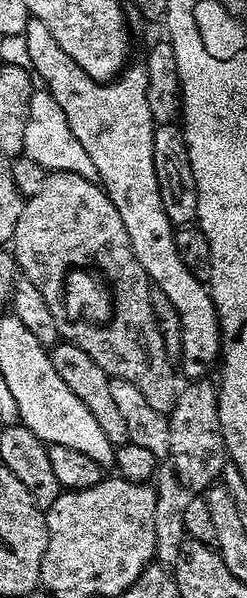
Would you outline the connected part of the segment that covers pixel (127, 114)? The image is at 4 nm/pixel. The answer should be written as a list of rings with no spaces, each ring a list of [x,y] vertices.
[[[28,18],[25,34],[27,44],[29,45],[31,71],[38,78],[39,75],[43,78],[42,86],[51,94],[53,101],[57,101],[57,105],[61,105],[61,109],[65,109],[65,121],[69,121],[69,129],[73,129],[73,137],[77,137],[77,141],[81,141],[81,149],[85,149],[85,153],[89,153],[89,157],[93,160],[93,165],[97,165],[97,173],[99,174],[98,182],[101,184],[103,190],[106,191],[109,201],[113,201],[113,205],[117,205],[117,213],[121,213],[121,221],[125,221],[125,233],[129,233],[129,245],[133,245],[133,253],[137,257],[137,261],[141,261],[141,269],[145,269],[145,273],[152,284],[159,287],[161,293],[165,293],[165,297],[169,297],[169,301],[173,301],[173,309],[177,309],[177,317],[181,317],[181,357],[177,363],[181,368],[182,374],[184,376],[187,374],[188,376],[186,378],[191,381],[208,378],[212,374],[210,371],[213,370],[212,372],[214,372],[216,370],[217,364],[221,359],[223,342],[221,341],[221,333],[219,332],[219,318],[217,317],[217,309],[211,300],[211,292],[208,284],[197,281],[197,277],[193,277],[193,273],[189,273],[189,269],[185,269],[185,265],[181,262],[181,257],[177,253],[177,245],[175,244],[176,228],[169,221],[169,217],[165,213],[165,205],[161,205],[161,189],[157,185],[157,169],[153,169],[153,137],[155,136],[157,124],[153,113],[149,113],[149,97],[147,96],[149,77],[147,76],[146,66],[128,66],[118,77],[106,83],[99,83],[97,80],[89,78],[81,69],[81,65],[77,65],[77,61],[73,61],[73,57],[69,57],[69,53],[65,53],[65,49],[61,49],[61,45],[57,45],[57,41],[53,41],[53,33],[49,33],[49,29],[45,29],[45,25],[41,25],[41,21]]]

